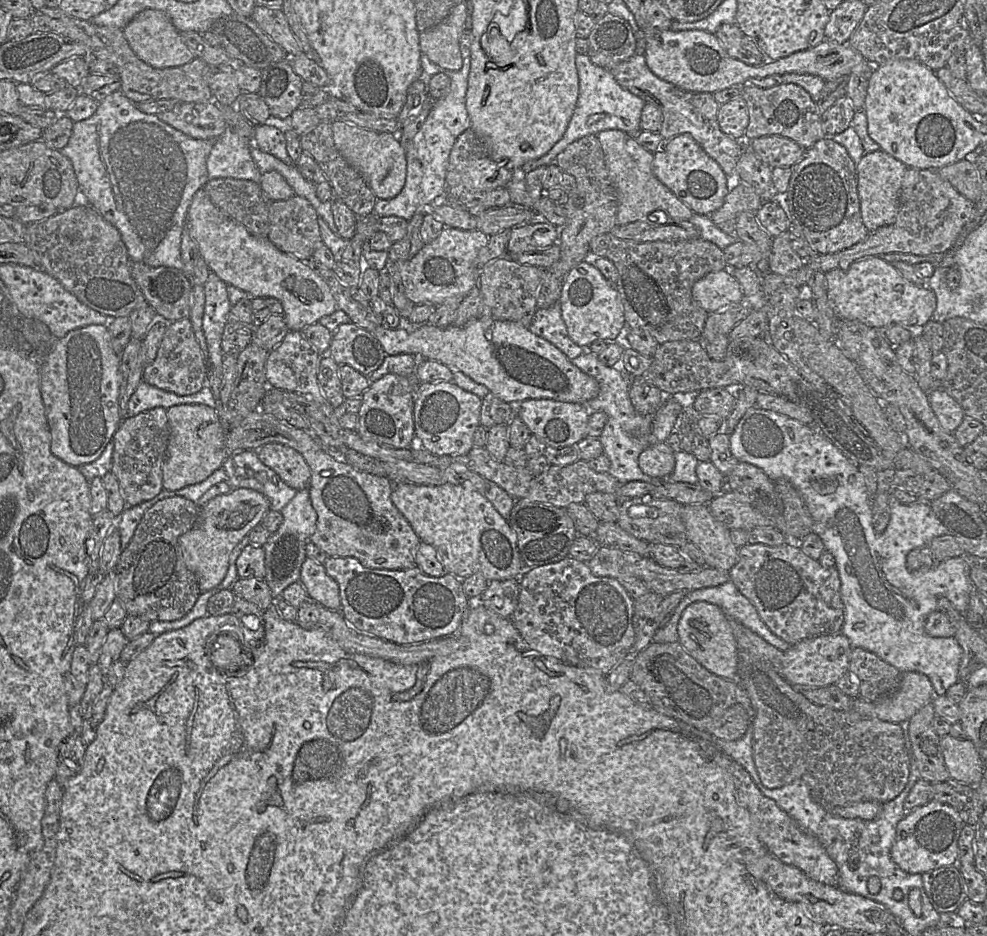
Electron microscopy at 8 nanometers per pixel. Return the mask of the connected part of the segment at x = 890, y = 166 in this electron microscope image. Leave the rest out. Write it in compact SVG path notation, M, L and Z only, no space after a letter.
M883 150L865 153L856 165L857 191L863 224L869 232L892 224L899 210L899 193L908 167Z

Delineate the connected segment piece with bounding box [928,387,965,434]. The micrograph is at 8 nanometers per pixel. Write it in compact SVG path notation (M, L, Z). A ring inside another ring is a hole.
M936 387L930 391L928 399L941 427L954 434L965 417L959 403L941 387Z

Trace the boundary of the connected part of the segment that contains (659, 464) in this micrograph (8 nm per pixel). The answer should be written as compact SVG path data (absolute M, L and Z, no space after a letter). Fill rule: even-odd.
M654 442L640 454L639 466L652 478L668 480L675 467L675 452L665 442Z

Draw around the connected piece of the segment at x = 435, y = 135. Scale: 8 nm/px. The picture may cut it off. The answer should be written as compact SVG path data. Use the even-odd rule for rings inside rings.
M463 49L463 66L458 71L444 69L421 54L421 66L424 77L438 73L446 74L450 80L447 95L434 100L430 113L419 132L413 137L413 146L405 151L407 162L406 182L402 191L392 199L378 199L373 214L377 217L397 216L409 221L417 212L431 212L433 207L448 203L446 175L452 148L460 134L471 127L466 109L466 93L471 69L471 53Z

